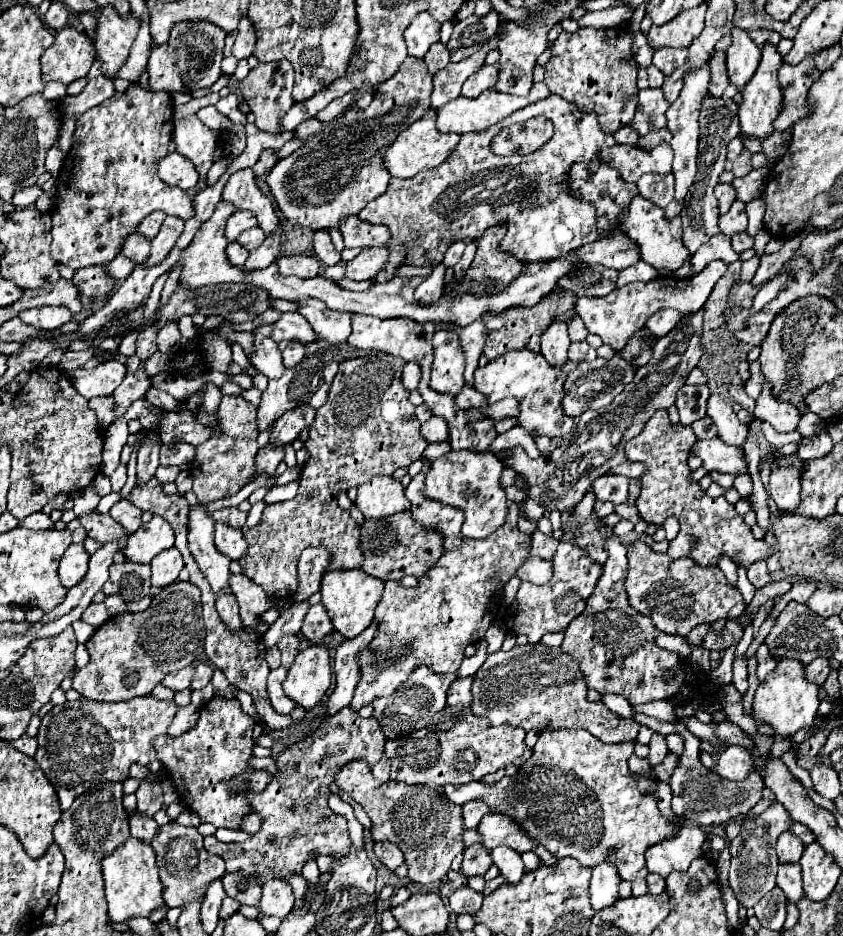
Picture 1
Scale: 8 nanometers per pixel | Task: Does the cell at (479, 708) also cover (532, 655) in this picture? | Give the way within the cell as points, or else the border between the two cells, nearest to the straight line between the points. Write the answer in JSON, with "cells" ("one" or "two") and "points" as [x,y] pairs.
{"cells":"one","points":[[507,682]]}

